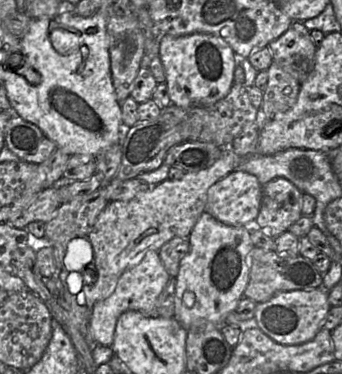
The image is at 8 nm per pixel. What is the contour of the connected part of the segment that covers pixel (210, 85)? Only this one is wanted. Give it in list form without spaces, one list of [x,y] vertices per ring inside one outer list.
[[[192,33],[175,36],[161,34],[159,58],[171,103],[181,108],[209,106],[224,98],[234,83],[238,57],[219,36]]]

